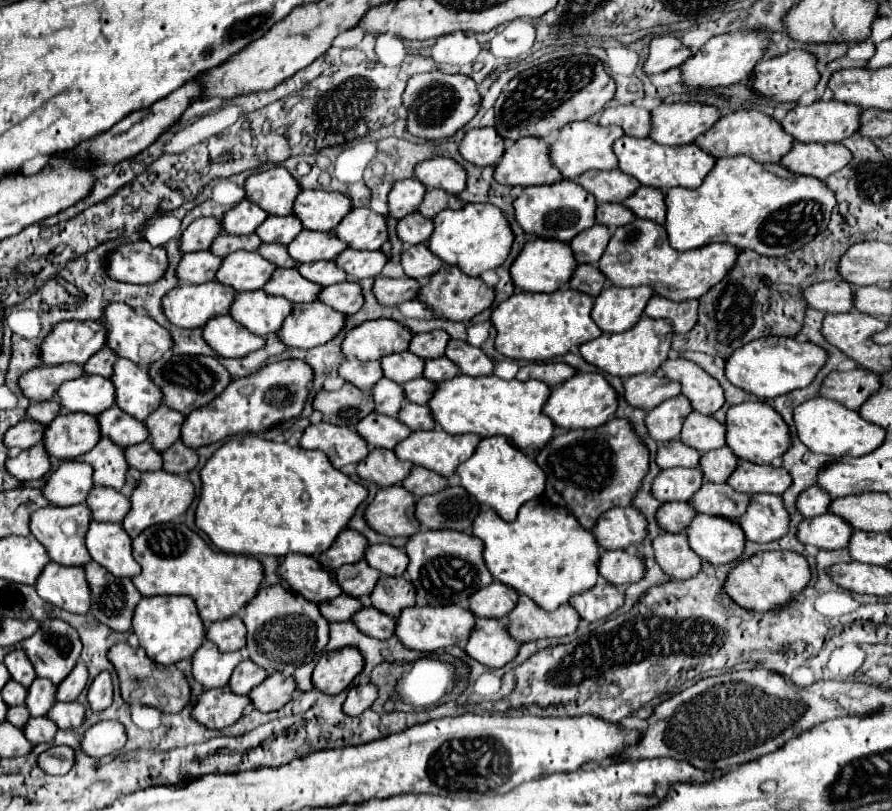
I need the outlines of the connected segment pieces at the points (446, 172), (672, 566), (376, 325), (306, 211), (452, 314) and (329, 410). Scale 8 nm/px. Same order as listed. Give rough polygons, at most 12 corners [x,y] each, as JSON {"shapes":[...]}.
{"shapes":[[[445,156],[415,168],[415,178],[427,188],[463,192],[467,172]],[[685,534],[653,540],[657,564],[673,580],[695,576],[703,560]],[[369,320],[343,340],[343,354],[379,360],[405,352],[407,326]],[[301,190],[293,212],[309,230],[335,230],[353,202],[341,192]],[[447,264],[417,298],[443,318],[469,322],[495,290]],[[353,384],[319,392],[323,420],[355,428],[375,412],[371,392]]]}

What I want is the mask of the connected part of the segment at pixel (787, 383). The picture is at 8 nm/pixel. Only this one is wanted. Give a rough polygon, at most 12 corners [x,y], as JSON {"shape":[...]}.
{"shape":[[793,336],[737,348],[725,376],[777,398],[807,388],[829,352]]}

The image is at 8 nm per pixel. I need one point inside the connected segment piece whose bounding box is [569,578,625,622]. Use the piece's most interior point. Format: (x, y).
(603, 599)

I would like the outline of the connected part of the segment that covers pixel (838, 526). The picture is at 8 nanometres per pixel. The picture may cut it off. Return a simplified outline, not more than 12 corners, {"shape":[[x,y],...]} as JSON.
{"shape":[[827,512],[805,518],[797,538],[823,550],[849,544],[855,530]]}

